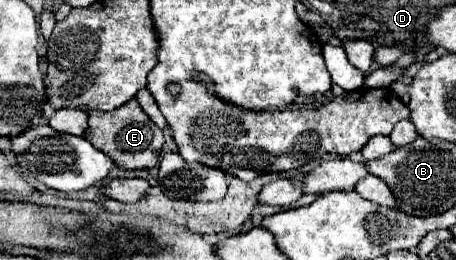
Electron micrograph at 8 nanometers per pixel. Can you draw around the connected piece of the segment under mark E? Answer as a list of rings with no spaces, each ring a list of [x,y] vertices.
[[[130,99],[128,103],[108,113],[90,111],[88,115],[90,115],[88,119],[90,125],[88,125],[88,133],[84,133],[84,139],[88,139],[96,149],[108,153],[112,161],[116,161],[116,165],[124,169],[150,169],[158,163],[164,145],[164,135],[140,109],[136,99]]]

